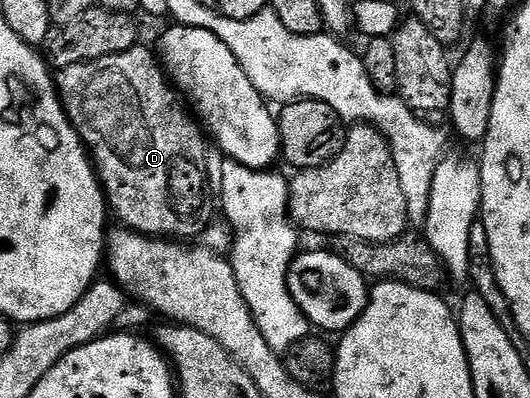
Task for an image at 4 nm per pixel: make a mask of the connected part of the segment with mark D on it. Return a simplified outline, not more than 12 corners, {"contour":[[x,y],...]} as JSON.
{"contour":[[156,52],[62,68],[110,210],[201,231],[208,140]]}

